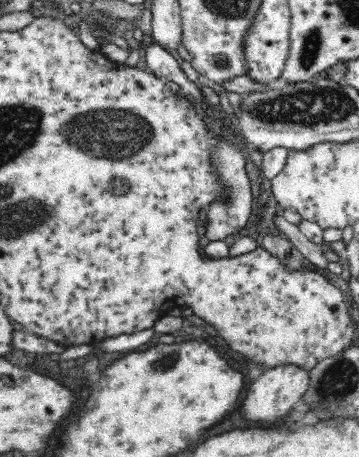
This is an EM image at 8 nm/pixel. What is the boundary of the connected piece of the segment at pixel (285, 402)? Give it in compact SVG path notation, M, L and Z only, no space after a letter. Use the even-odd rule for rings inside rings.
M290 364L270 368L250 384L250 390L246 392L246 398L242 402L242 412L248 420L260 422L260 424L274 422L292 410L292 406L308 390L308 384L310 384L310 371L304 367Z

